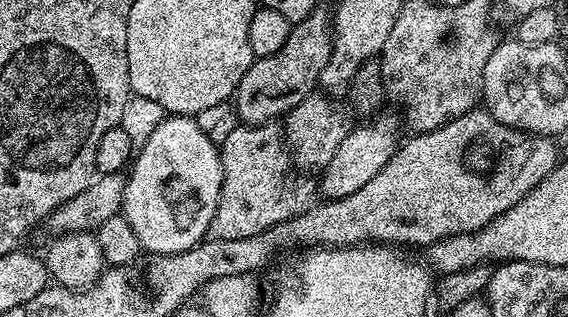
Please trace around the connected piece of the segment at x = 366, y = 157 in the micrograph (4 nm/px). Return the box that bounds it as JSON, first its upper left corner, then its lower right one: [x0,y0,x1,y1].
[319,112,399,201]

